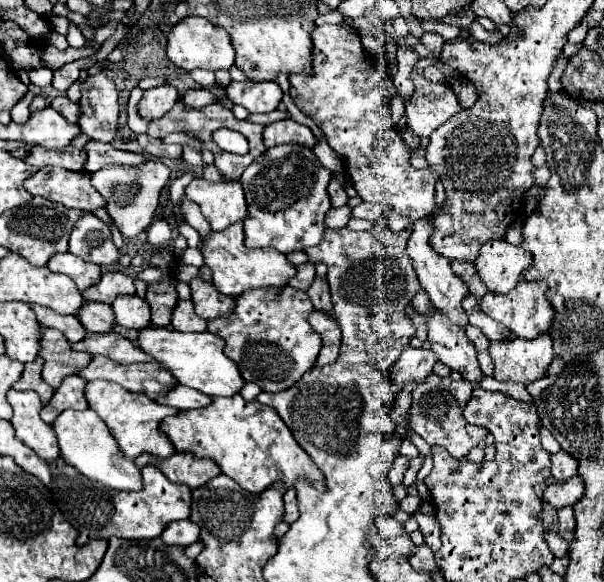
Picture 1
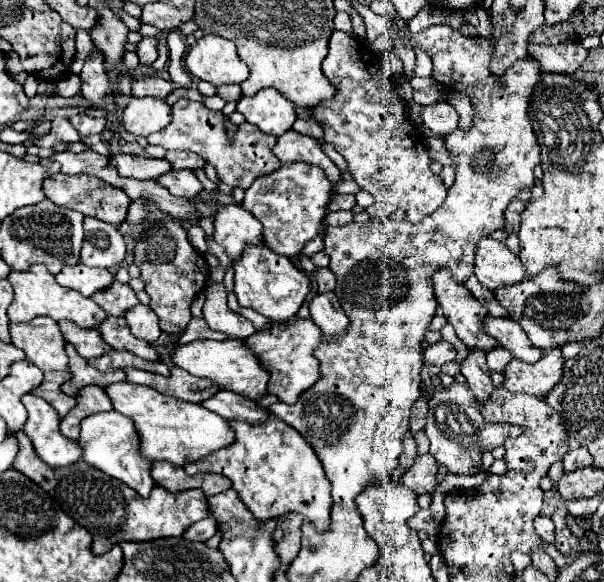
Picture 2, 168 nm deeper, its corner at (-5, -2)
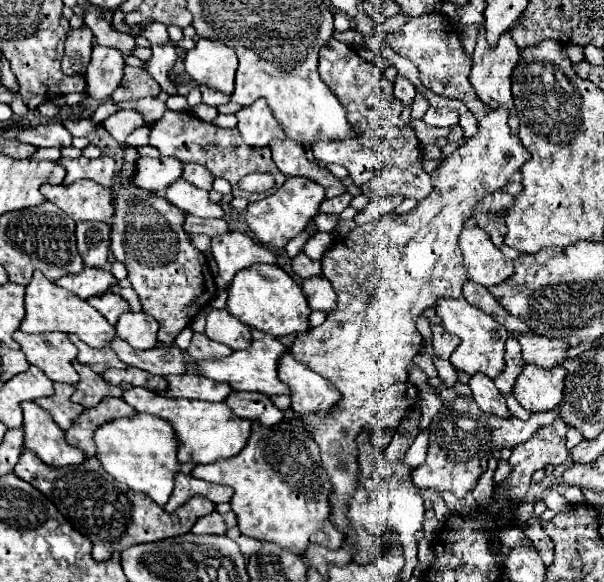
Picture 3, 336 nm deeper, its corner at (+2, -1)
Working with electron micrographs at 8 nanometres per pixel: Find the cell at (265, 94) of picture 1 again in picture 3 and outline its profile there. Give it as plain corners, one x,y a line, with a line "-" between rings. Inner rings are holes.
262,98
236,112
236,118
238,118
238,130
244,142
250,146
268,146
272,138
280,140
286,138
284,128
278,124
272,110

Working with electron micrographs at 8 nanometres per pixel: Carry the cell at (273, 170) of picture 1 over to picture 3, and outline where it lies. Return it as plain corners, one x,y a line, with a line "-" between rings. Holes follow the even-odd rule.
288,178
274,194
248,204
246,222
248,222
248,228
264,246
284,248
298,232
306,228
308,220
318,214
322,200
324,200
324,188
320,184
308,178

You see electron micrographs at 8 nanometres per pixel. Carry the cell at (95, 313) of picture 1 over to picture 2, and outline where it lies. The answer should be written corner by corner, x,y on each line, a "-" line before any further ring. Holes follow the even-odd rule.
107,317
99,325
99,333
115,351
129,351
141,359
159,361
157,351
147,341
139,341
131,335
131,331
127,329
127,321
123,317

